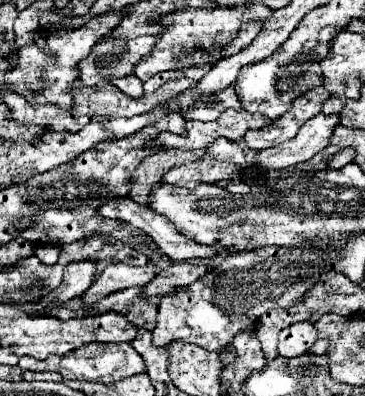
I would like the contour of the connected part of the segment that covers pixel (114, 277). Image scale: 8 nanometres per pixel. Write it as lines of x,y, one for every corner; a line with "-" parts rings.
117,263
117,265
109,265
105,267
105,271
93,281
93,285
85,291
85,295
81,295
81,301
85,305
93,305
97,299
115,293
119,289
127,289
127,287
145,287
147,283
151,283
151,279
157,275
157,267
147,263
143,267
131,267
125,263

